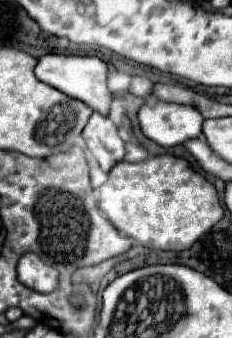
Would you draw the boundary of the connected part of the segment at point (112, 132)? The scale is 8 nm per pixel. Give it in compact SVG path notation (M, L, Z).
M101 113L91 115L83 129L83 139L105 173L125 157L125 143L117 135L115 123Z

